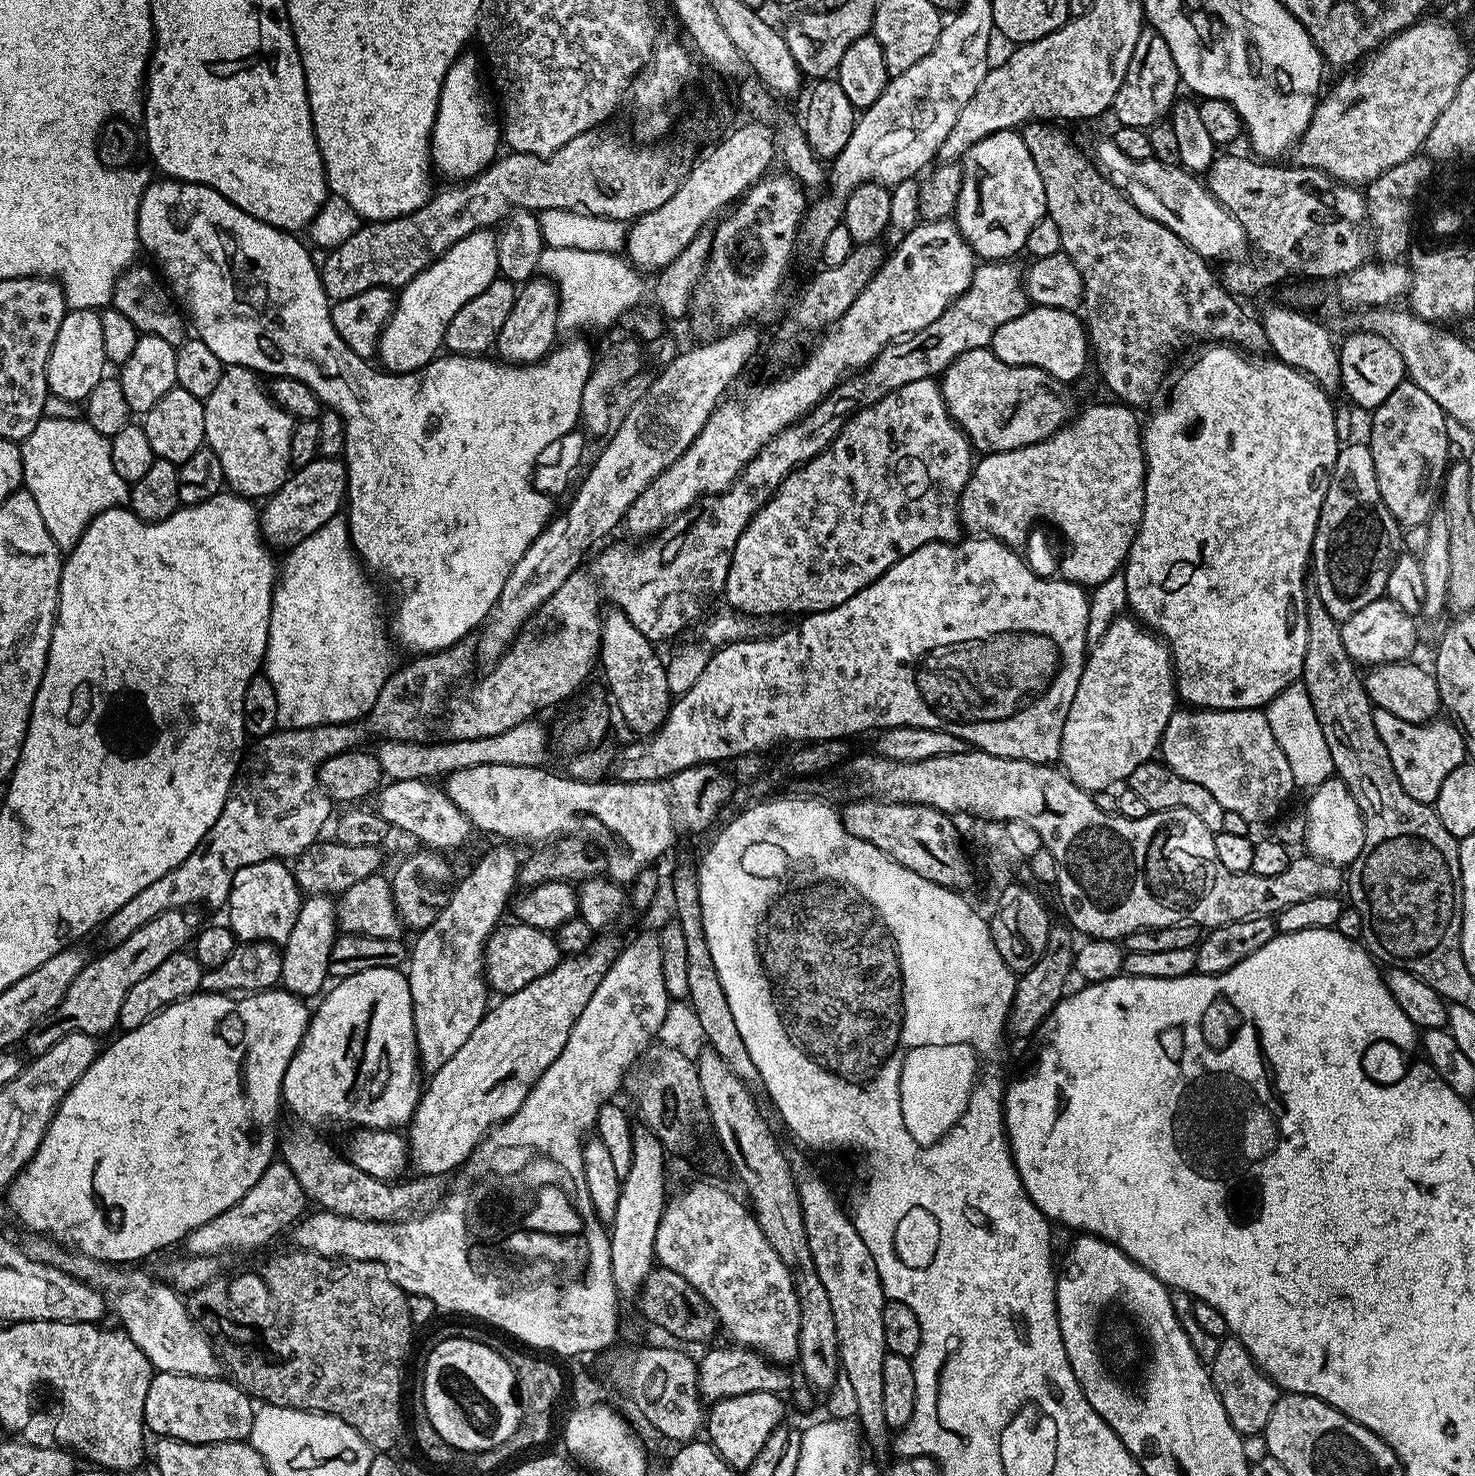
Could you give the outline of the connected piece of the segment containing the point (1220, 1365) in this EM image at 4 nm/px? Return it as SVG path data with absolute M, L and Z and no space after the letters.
M1229 1334L1223 1337L1218 1346L1218 1355L1212 1359L1210 1371L1212 1385L1222 1402L1222 1410L1226 1410L1226 1418L1230 1418L1230 1426L1234 1426L1241 1438L1261 1435L1266 1422L1270 1422L1270 1414L1274 1414L1274 1406L1282 1392L1254 1362L1250 1350L1242 1346L1237 1336Z

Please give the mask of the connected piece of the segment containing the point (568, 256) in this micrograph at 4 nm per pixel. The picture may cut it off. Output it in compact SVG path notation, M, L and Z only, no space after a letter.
M711 223L704 226L682 254L654 277L646 277L617 253L545 247L539 258L538 270L552 280L560 295L557 327L561 331L613 327L622 313L648 302L654 302L670 318L683 319L691 307L692 292L704 273L714 232L715 227Z

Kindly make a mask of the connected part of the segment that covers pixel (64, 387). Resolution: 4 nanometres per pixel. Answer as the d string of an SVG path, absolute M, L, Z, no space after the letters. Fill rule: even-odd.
M74 308L62 318L58 338L50 350L46 366L48 390L60 400L87 401L90 390L106 375L106 350L102 350L102 324L100 312L94 308ZM105 368L105 369L104 369Z

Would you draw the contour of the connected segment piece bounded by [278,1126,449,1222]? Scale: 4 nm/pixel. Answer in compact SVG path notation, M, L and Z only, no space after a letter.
M296 1126L293 1132L279 1137L278 1152L294 1178L298 1178L305 1196L313 1205L316 1204L317 1209L359 1220L391 1222L416 1211L437 1207L449 1191L449 1179L444 1175L419 1175L416 1180L394 1183L372 1177L343 1155L338 1156L316 1132L319 1131Z

